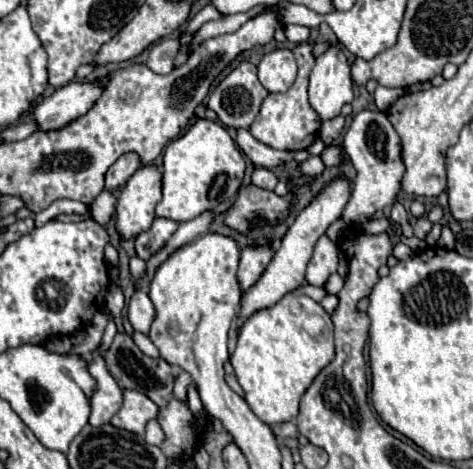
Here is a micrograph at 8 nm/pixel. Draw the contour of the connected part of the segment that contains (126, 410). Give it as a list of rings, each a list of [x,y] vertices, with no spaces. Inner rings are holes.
[[[124,390],[124,404],[112,416],[112,424],[116,428],[126,428],[134,434],[144,434],[144,428],[150,420],[158,416],[160,408],[146,396],[134,390]]]

